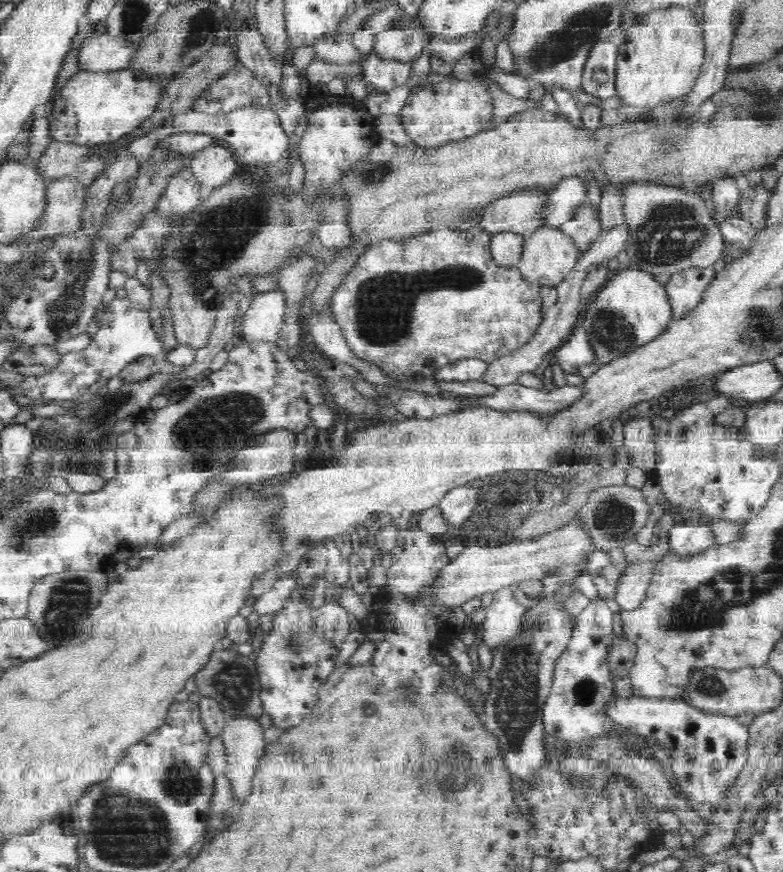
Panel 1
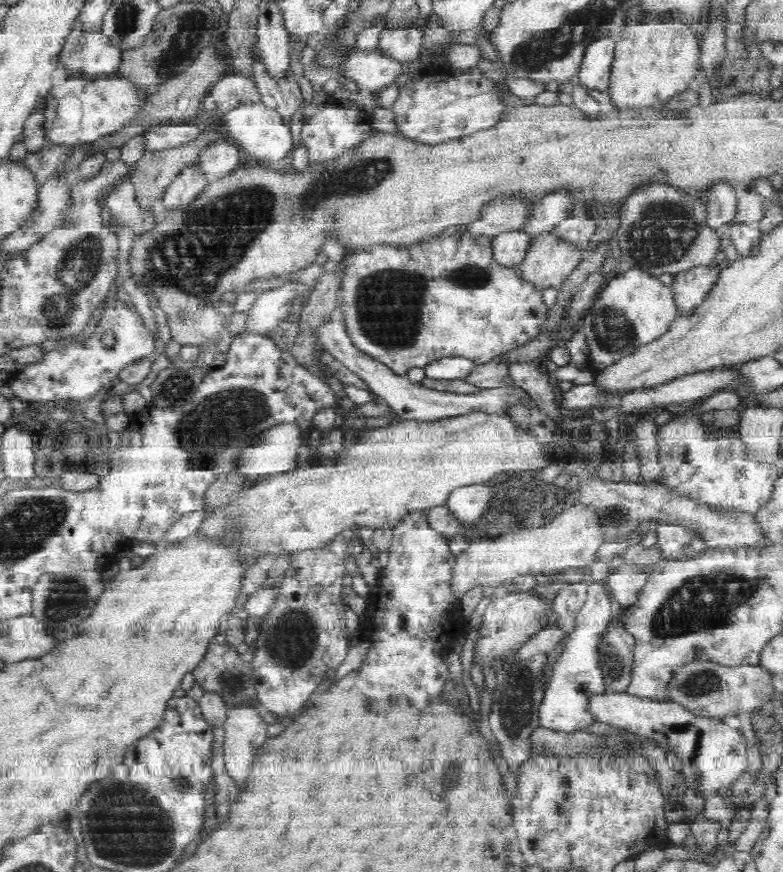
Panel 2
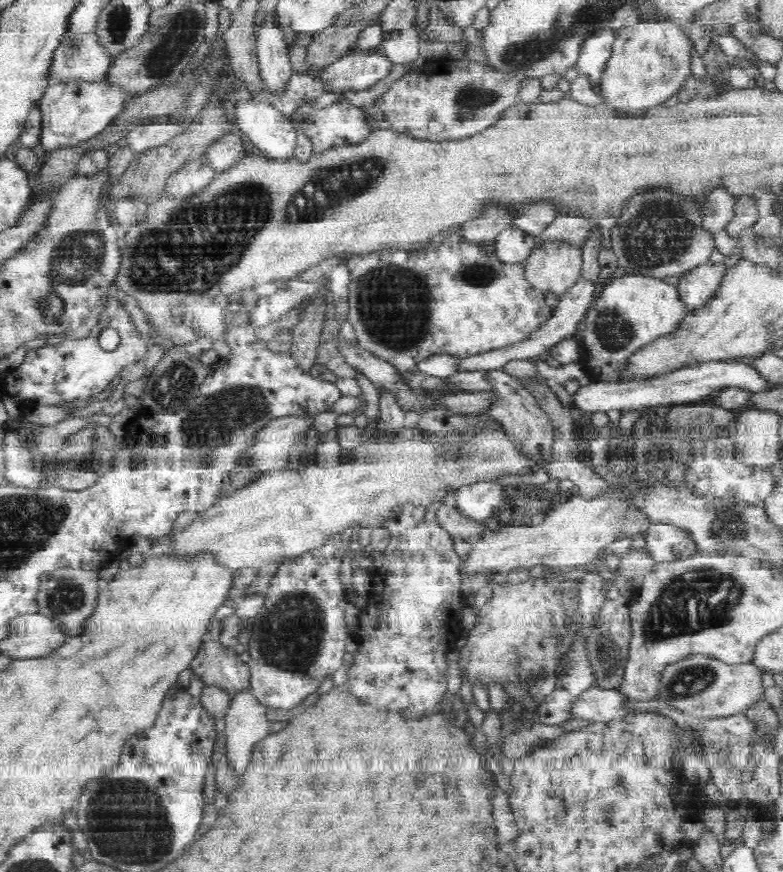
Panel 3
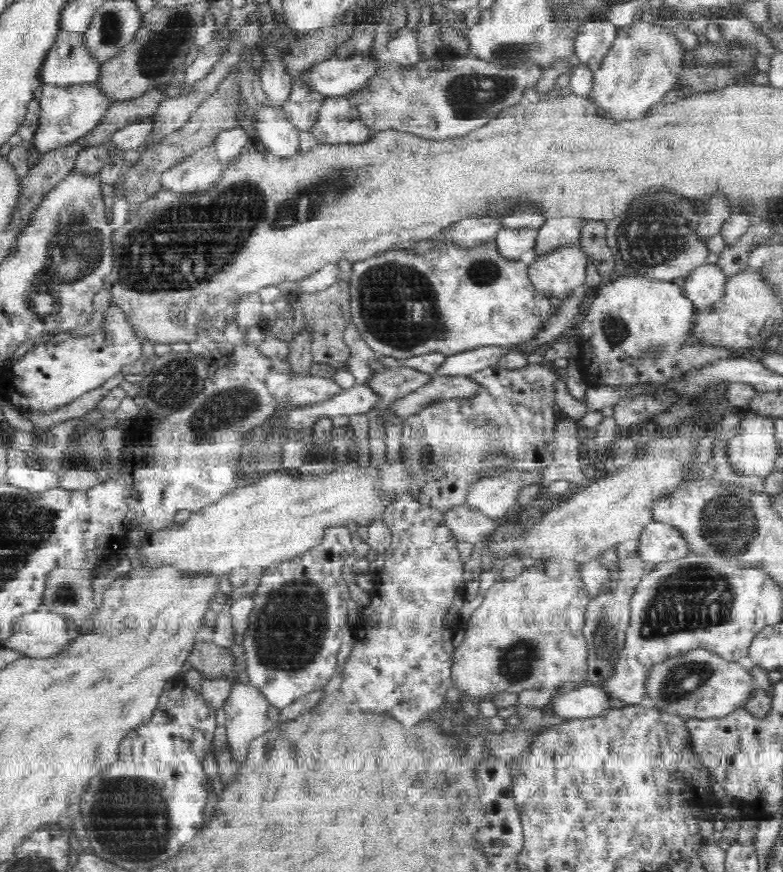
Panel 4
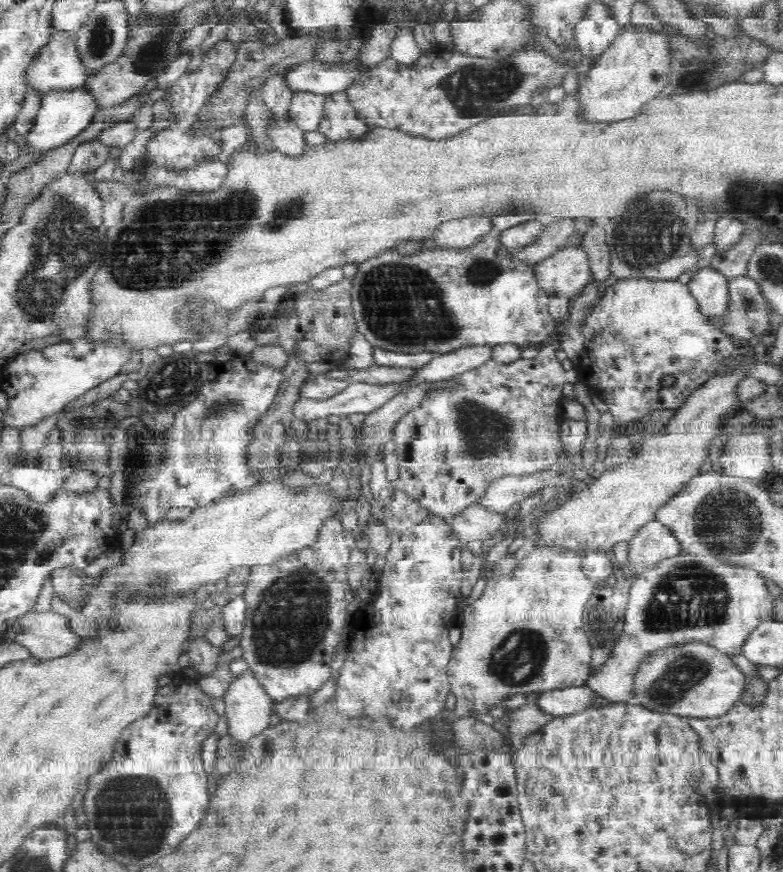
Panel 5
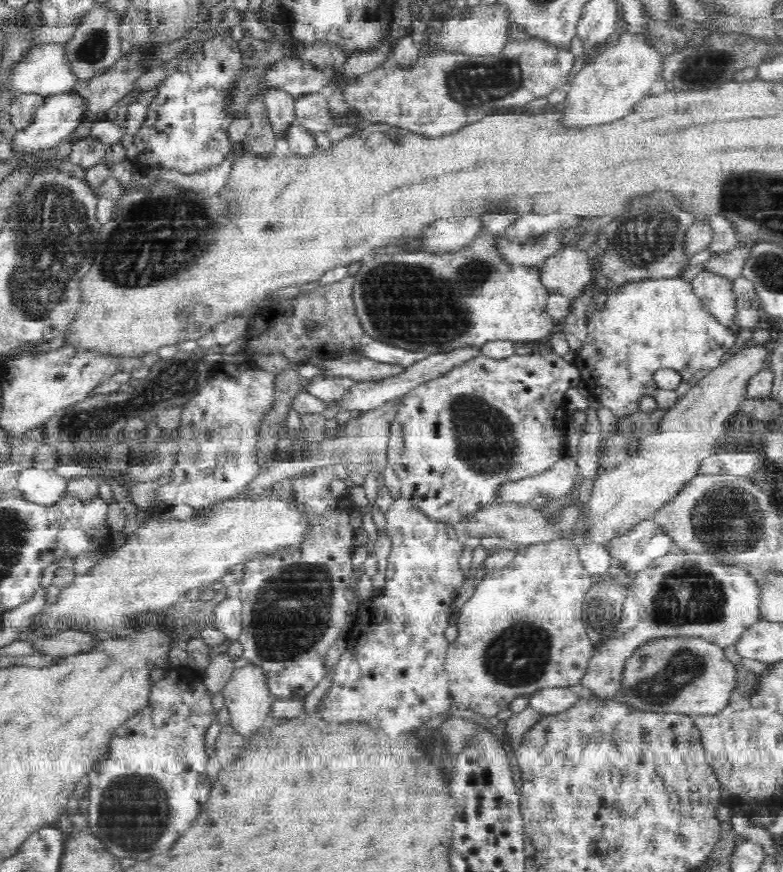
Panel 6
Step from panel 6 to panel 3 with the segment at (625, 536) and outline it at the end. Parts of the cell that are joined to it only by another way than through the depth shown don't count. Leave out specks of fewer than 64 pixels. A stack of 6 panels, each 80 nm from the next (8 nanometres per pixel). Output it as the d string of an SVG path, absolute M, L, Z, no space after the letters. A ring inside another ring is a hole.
M651 522L644 532L644 552L656 563L688 558L696 553L696 545L686 530L676 525Z

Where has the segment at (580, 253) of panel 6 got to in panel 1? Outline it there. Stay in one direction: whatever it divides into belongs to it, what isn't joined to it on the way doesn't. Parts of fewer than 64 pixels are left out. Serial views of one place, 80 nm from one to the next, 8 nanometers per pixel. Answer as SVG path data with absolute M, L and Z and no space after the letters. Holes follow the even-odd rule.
M540 227L529 233L520 262L516 267L526 281L540 286L556 287L574 269L580 256L581 252L576 243L560 232L560 229Z

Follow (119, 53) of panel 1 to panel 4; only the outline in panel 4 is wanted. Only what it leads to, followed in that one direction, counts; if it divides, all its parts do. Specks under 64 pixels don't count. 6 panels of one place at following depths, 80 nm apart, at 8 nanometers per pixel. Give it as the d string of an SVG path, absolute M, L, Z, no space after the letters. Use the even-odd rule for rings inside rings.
M59 30L36 70L36 79L40 87L84 85L96 80L99 68L84 49L82 33Z

